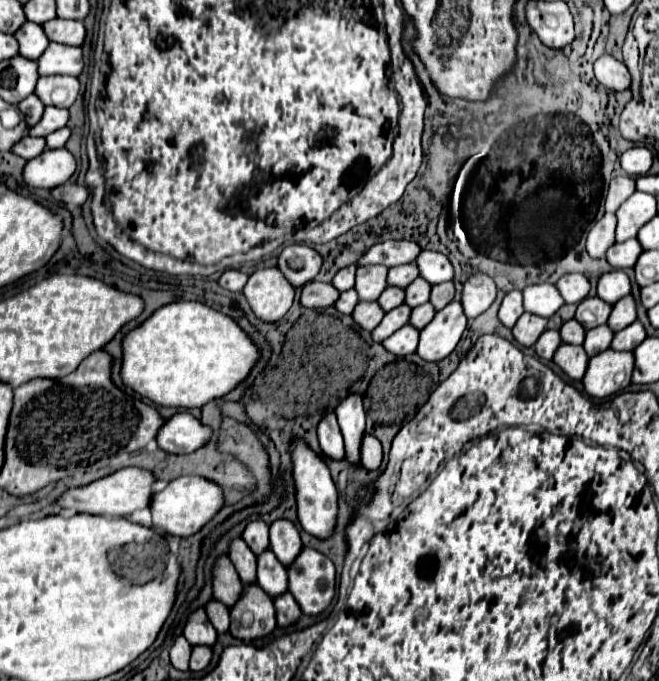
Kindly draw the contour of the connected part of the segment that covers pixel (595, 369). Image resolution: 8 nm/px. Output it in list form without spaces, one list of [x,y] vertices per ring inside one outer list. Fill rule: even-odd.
[[[610,348],[590,358],[582,382],[590,396],[606,398],[624,390],[632,382],[632,370],[634,370],[634,354],[616,352]]]

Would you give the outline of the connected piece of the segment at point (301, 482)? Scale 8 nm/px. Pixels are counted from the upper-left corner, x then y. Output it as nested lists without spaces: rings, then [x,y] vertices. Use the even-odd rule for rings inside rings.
[[[304,440],[294,442],[292,464],[294,464],[294,480],[296,480],[298,520],[308,534],[320,540],[328,540],[334,534],[336,518],[338,518],[338,492],[330,478],[330,470],[326,462],[316,452],[312,452]]]

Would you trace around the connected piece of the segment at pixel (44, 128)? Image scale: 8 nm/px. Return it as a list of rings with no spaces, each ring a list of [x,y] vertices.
[[[46,108],[42,120],[30,128],[30,136],[48,136],[66,126],[70,112],[66,108]]]

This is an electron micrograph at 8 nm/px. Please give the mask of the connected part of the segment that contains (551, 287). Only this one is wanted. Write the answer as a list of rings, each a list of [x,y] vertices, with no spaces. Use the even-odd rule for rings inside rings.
[[[556,284],[526,286],[522,294],[524,294],[524,310],[530,314],[538,314],[542,318],[550,318],[564,304],[564,300],[558,294]]]

